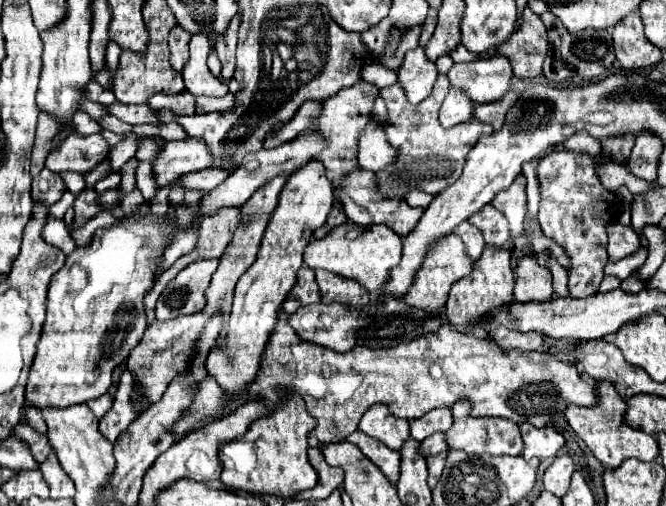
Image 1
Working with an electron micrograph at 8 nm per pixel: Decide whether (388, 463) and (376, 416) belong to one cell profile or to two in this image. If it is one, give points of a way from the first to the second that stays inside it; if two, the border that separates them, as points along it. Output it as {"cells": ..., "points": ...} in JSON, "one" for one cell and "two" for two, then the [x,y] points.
{"cells":"two","points":[[358,430],[369,435],[369,437],[383,442],[389,449],[400,451]]}

